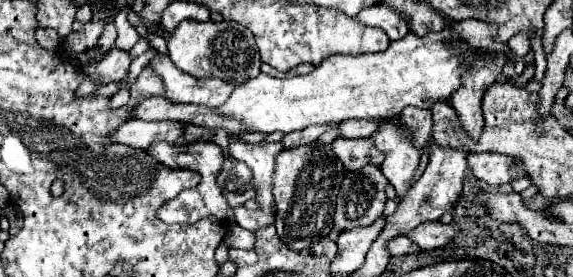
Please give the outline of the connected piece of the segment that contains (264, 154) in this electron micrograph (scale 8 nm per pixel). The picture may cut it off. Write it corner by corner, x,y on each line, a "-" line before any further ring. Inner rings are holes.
231,136
229,150
235,150
235,158
243,160
251,172
255,182
255,202
261,210
275,208
275,200
271,194
273,174
275,174
275,158
283,150
281,142
259,142
259,144
245,144
237,136

